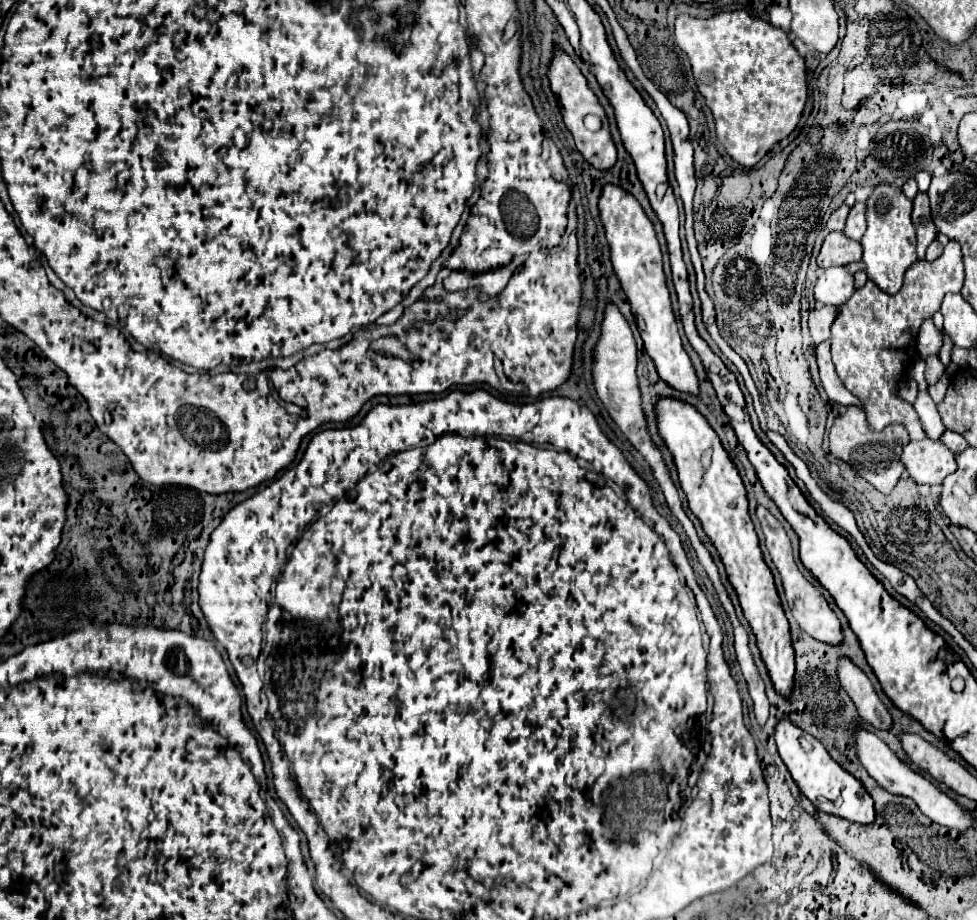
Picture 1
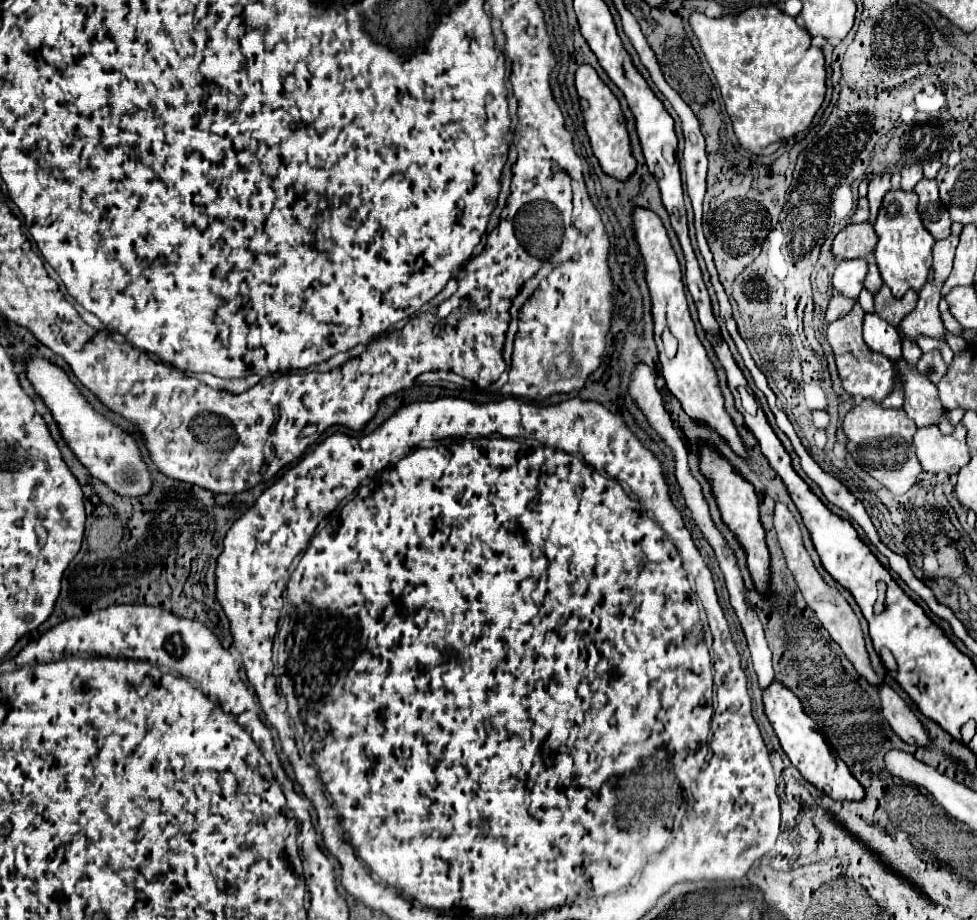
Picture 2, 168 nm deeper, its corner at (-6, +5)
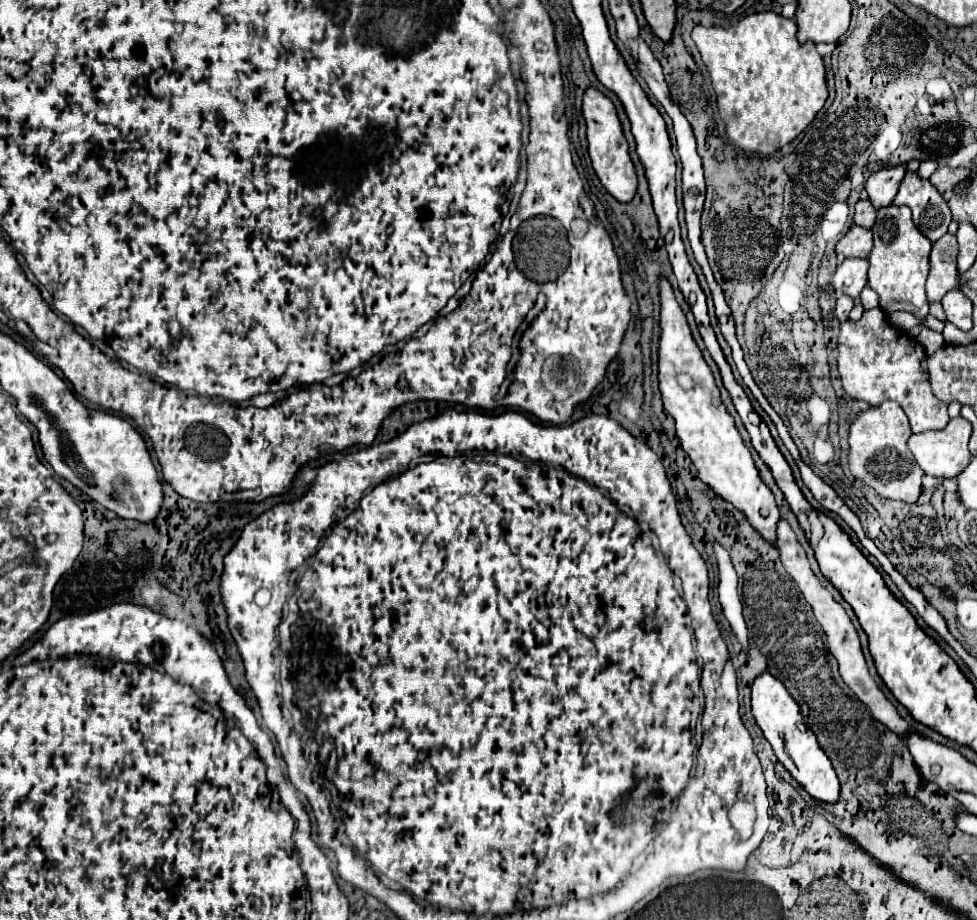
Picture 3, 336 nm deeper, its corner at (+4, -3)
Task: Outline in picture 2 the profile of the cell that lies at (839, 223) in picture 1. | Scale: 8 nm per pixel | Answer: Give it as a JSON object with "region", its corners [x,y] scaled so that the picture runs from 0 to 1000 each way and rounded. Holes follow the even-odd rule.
{"region":[[[880,214],[880,218],[878,218],[878,227],[876,227],[876,232],[870,236],[870,240],[872,240],[872,242],[884,242],[884,240],[888,240],[888,236],[890,236],[888,216],[886,216],[886,214]]]}

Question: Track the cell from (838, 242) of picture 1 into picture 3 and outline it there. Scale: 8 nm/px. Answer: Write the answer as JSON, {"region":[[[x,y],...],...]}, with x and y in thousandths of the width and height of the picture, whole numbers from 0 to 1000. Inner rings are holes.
{"region":[[[872,245],[870,251],[856,266],[856,277],[860,282],[866,282],[866,279],[886,282],[890,273],[893,273],[893,251],[878,245]]]}

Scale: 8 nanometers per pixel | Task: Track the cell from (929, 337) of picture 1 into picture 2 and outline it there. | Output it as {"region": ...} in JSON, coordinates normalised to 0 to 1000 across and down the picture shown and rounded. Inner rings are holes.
{"region":[[[942,195],[938,199],[938,203],[936,203],[936,210],[942,214],[940,229],[942,229],[946,247],[954,253],[954,258],[956,260],[972,258],[974,238],[972,238],[972,232],[970,232],[968,223],[960,214],[960,201],[958,201],[958,197]]]}

